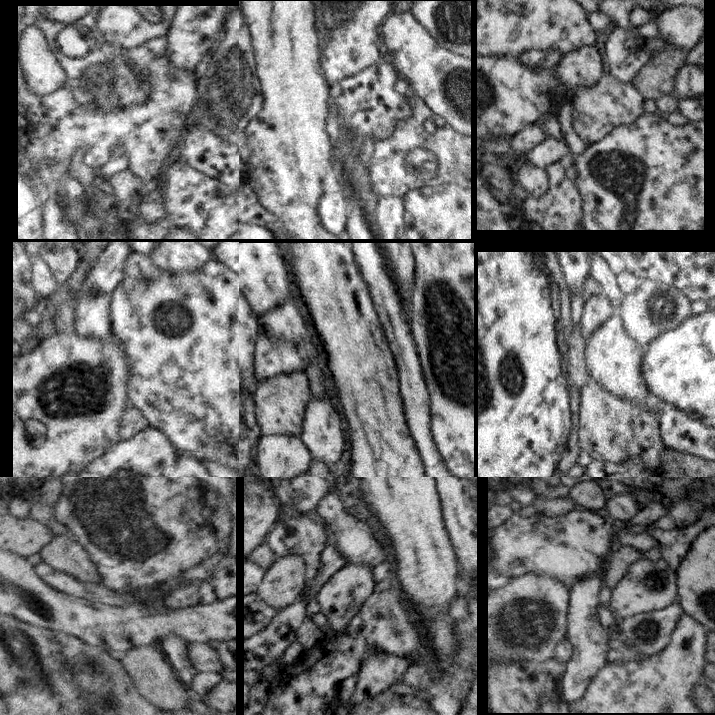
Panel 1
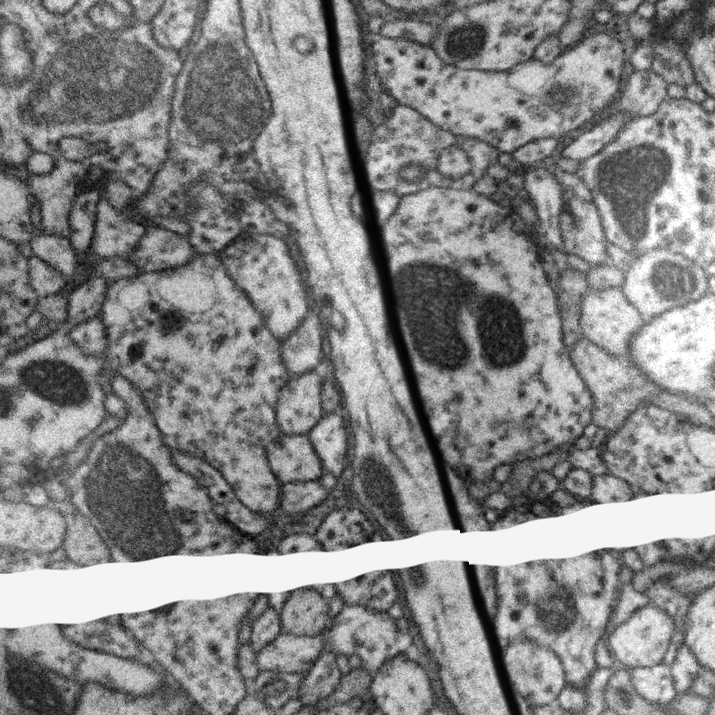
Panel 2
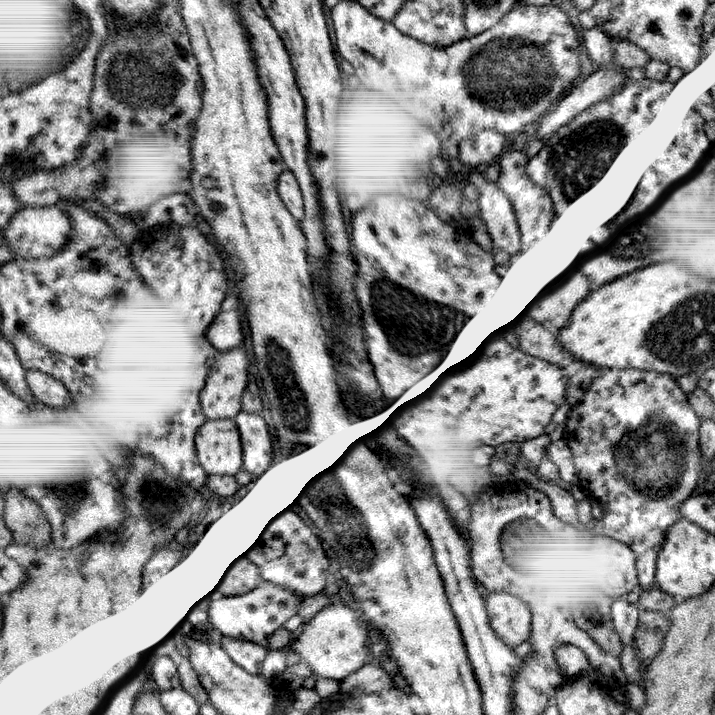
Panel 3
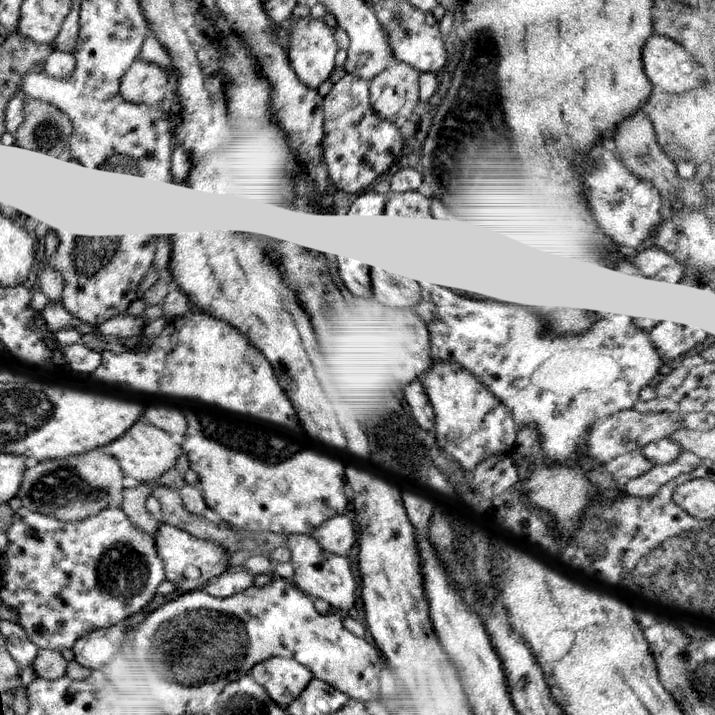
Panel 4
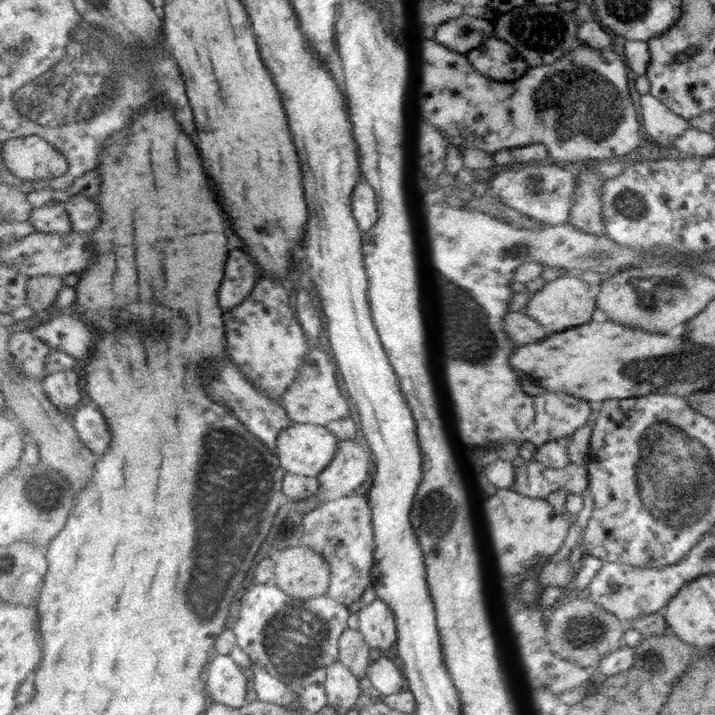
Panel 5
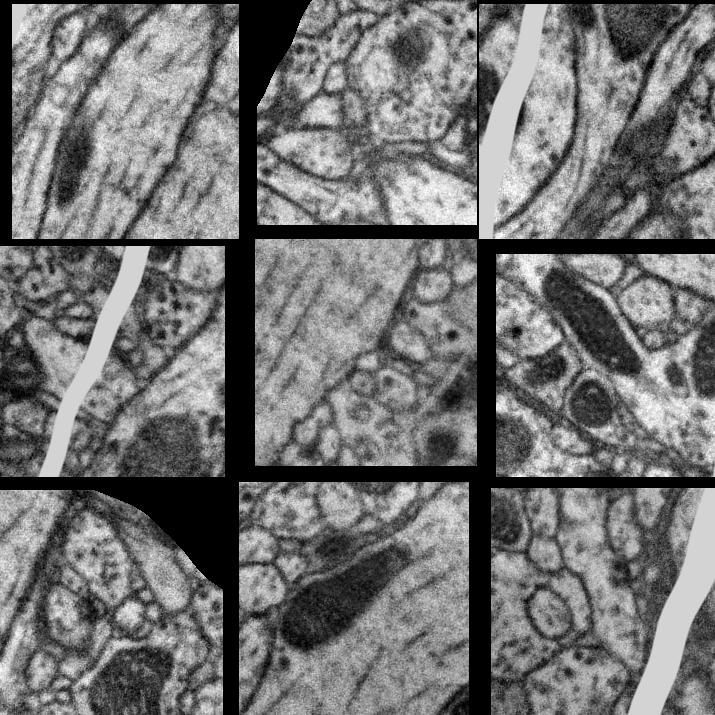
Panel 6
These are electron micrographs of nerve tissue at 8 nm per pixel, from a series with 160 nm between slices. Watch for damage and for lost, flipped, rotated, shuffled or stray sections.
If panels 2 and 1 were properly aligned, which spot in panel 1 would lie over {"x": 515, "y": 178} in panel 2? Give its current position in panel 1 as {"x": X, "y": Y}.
{"x": 506, "y": 170}

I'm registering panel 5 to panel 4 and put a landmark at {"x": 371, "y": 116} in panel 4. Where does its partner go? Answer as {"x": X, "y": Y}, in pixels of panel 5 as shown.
{"x": 330, "y": 555}

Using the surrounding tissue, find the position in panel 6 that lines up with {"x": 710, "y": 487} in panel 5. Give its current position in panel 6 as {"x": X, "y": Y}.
{"x": 397, "y": 23}

